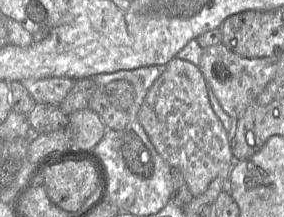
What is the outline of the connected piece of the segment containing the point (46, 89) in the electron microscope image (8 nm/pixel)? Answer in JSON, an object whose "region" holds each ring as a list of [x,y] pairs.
{"region":[[[52,77],[45,79],[23,79],[19,81],[37,103],[59,105],[67,96],[74,79]]]}

